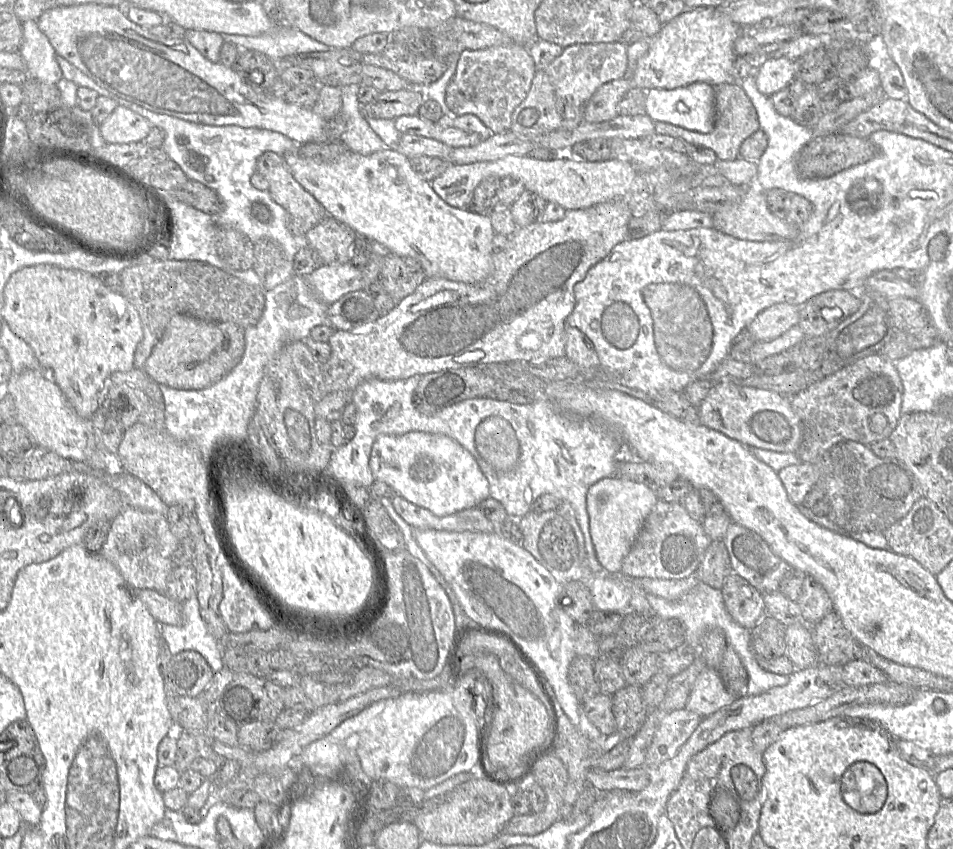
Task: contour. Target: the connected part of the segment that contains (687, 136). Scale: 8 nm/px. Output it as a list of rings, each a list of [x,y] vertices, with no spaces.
[[[740,82],[723,83],[715,87],[715,126],[710,133],[700,133],[666,122],[656,121],[655,132],[680,138],[689,144],[713,150],[719,160],[735,160],[740,156],[742,142],[760,129],[758,116],[751,100],[742,89]]]

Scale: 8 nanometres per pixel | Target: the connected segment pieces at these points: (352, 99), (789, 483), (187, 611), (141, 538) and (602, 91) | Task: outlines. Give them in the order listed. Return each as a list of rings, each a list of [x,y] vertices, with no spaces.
[[[359,85],[341,87],[341,116],[346,123],[346,131],[341,136],[341,142],[358,154],[371,155],[385,149],[387,146],[372,130],[369,122],[361,112],[361,104],[357,97]]]
[[[804,462],[786,466],[777,473],[788,498],[795,505],[803,503],[806,494],[819,480],[816,465]]]
[[[197,596],[182,603],[183,623],[169,625],[160,623],[160,634],[172,655],[184,650],[200,653],[214,673],[224,667],[223,645],[209,632],[200,614]]]
[[[125,506],[111,521],[99,553],[118,569],[133,588],[154,589],[166,593],[168,577],[174,568],[172,555],[178,542],[166,515]]]
[[[629,76],[602,85],[590,98],[584,112],[584,120],[600,123],[616,118],[619,115],[621,99],[632,87]]]

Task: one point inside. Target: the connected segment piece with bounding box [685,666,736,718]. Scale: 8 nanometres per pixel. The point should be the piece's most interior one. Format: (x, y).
(709, 694)

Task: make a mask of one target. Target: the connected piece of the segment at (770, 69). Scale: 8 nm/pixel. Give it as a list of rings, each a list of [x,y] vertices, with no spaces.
[[[785,57],[768,58],[755,75],[758,90],[768,96],[787,87],[796,77],[795,60]]]

